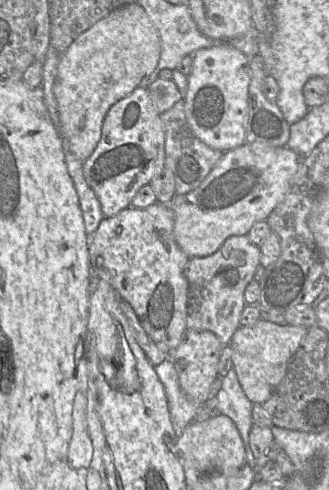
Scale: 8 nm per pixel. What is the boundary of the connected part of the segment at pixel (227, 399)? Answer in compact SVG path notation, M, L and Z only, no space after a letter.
M233 367L221 381L220 390L212 397L216 402L215 407L219 413L229 416L236 425L245 447L246 463L255 467L256 461L249 446L249 433L254 424L253 403L245 395Z

